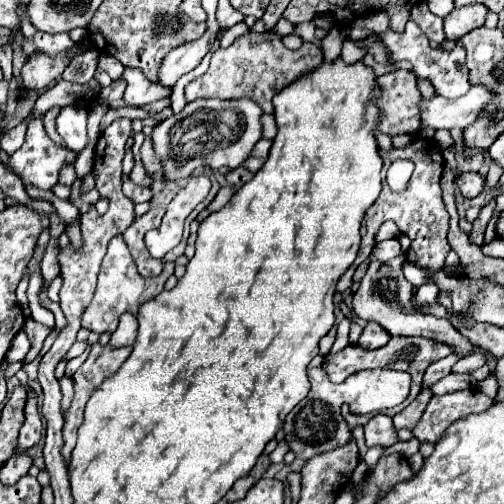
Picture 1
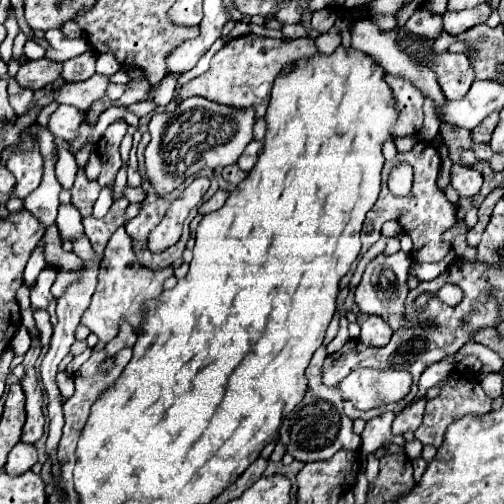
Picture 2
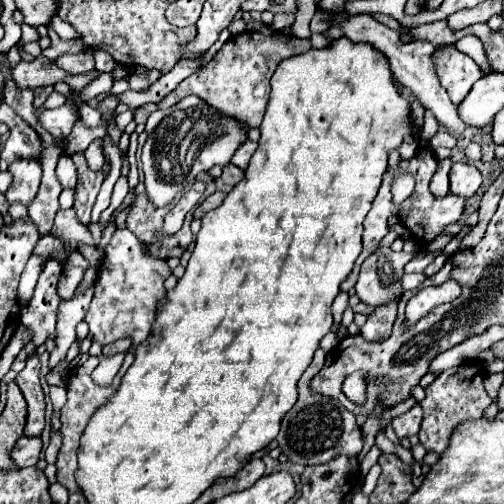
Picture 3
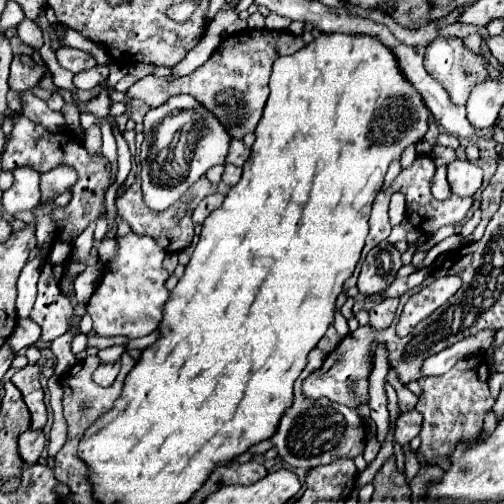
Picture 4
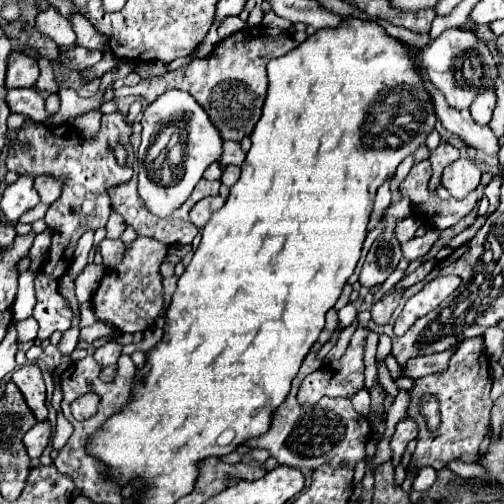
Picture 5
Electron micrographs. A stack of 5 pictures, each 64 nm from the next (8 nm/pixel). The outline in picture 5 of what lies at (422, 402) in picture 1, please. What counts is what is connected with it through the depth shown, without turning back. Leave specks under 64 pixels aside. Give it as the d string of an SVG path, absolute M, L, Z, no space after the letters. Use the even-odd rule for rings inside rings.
M402 418L398 424L396 424L396 432L390 440L390 448L392 448L392 464L398 466L400 460L402 460L402 454L406 450L406 444L410 440L414 440L418 436L418 426L416 422L412 422L410 418Z

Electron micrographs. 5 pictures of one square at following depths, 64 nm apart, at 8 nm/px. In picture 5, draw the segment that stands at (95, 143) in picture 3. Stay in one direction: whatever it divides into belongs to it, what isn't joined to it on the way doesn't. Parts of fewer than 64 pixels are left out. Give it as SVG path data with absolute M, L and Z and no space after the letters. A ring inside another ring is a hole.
M92 110L92 112L76 116L72 124L84 138L92 138L100 128L100 118L102 118L102 114L98 110Z

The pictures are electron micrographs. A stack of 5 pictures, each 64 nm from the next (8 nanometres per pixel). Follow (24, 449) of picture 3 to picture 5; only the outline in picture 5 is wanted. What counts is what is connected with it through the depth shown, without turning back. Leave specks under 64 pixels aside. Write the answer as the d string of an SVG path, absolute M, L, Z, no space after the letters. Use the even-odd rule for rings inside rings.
M50 420L38 422L34 428L30 428L30 430L24 434L24 444L26 444L28 456L30 456L32 460L38 460L38 458L42 456L44 448L46 448L48 442L50 442L50 434L52 434Z

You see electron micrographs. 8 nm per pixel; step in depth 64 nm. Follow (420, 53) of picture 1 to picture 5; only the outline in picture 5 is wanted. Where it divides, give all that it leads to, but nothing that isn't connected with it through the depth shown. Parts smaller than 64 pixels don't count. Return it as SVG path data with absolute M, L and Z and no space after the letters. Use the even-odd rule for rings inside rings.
M448 28L436 40L428 42L422 48L422 62L430 82L444 94L448 106L456 110L470 108L472 100L482 90L496 90L498 80L498 64L484 40L476 36L474 30Z

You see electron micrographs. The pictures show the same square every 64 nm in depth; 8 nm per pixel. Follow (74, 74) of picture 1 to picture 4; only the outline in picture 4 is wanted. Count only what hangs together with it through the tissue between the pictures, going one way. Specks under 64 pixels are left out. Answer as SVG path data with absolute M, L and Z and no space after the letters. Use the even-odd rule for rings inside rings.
M66 46L58 48L56 50L56 58L58 58L62 68L66 68L66 70L70 70L74 74L96 66L96 58L92 54L86 54L86 52L76 50L76 48L66 48Z

